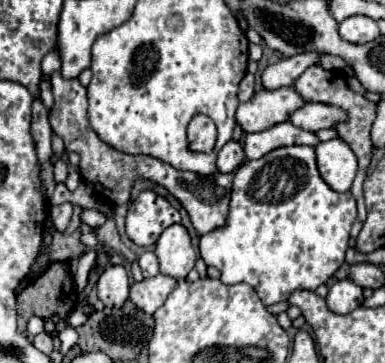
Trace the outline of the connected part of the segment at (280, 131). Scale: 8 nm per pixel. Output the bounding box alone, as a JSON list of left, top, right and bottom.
[245,122,321,160]

